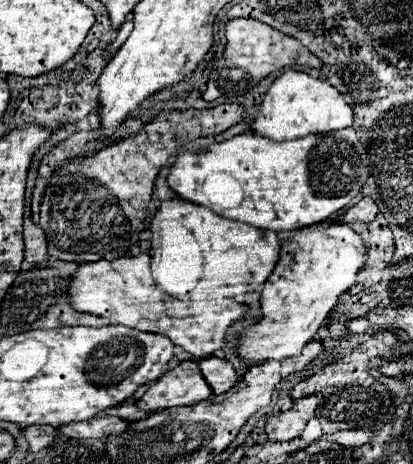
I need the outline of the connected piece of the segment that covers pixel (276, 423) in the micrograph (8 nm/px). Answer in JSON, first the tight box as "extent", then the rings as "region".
{"extent":[266,396,318,442],"region":[[[306,396],[302,400],[296,400],[294,406],[278,416],[272,416],[266,422],[266,434],[272,442],[284,442],[298,438],[306,426],[306,422],[314,416],[318,406],[316,396]]]}

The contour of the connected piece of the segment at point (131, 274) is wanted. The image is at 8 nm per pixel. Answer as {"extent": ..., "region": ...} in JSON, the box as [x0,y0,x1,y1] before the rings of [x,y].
{"extent":[70,256,248,358],"region":[[[150,256],[122,257],[109,261],[82,264],[72,276],[70,288],[72,306],[80,312],[104,316],[110,324],[124,324],[142,332],[158,332],[168,336],[176,346],[182,346],[194,358],[210,356],[226,344],[228,328],[248,314],[248,306],[232,298],[212,302],[186,302],[162,292],[150,272]]]}

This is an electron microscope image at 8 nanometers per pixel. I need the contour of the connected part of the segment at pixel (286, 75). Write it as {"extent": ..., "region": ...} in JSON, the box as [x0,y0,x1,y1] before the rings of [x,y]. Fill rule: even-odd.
{"extent":[252,70,354,140],"region":[[[286,70],[268,88],[260,106],[260,114],[252,122],[252,130],[272,140],[292,140],[308,134],[348,128],[352,122],[354,110],[344,102],[344,96],[332,84],[300,70]]]}

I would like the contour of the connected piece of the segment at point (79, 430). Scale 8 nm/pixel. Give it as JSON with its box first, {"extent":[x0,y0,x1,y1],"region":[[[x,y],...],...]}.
{"extent":[60,416,130,438],"region":[[[98,416],[96,420],[84,420],[80,424],[64,424],[60,426],[60,432],[68,438],[108,438],[108,436],[120,436],[130,422],[118,418],[118,416]]]}

